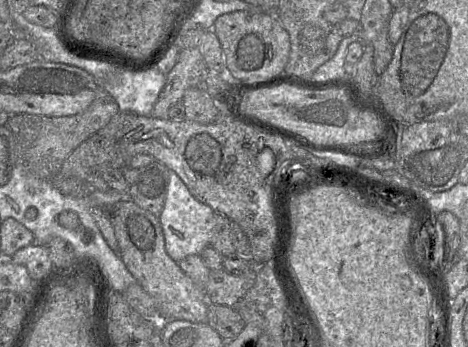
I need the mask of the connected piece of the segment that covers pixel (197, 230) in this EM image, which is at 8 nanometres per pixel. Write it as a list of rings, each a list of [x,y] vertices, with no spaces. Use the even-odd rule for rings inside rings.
[[[169,169],[169,185],[163,210],[159,216],[163,230],[165,249],[177,263],[190,255],[200,255],[210,245],[217,213],[197,200],[180,177]]]

